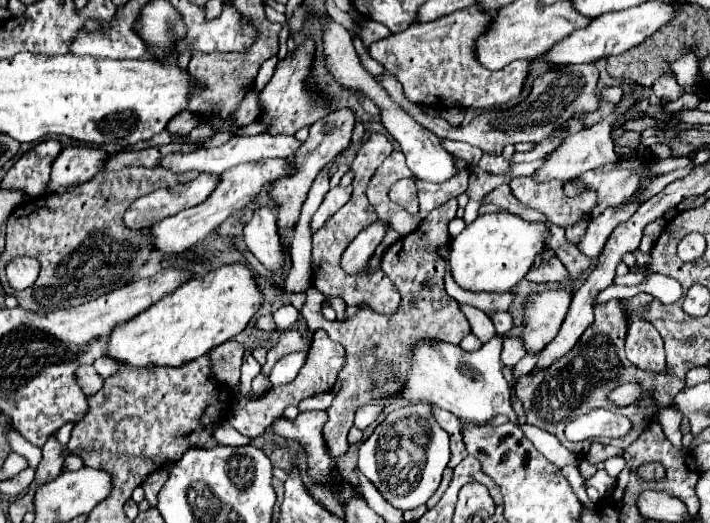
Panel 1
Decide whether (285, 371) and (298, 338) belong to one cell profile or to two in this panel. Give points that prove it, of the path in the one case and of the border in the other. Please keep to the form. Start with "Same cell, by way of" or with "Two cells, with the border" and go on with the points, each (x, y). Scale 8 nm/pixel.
Two cells, with the border (270, 376), (272, 367), (274, 367), (274, 365), (282, 357), (284, 357), (284, 355), (288, 355), (288, 353), (295, 353), (296, 351), (309, 350)

